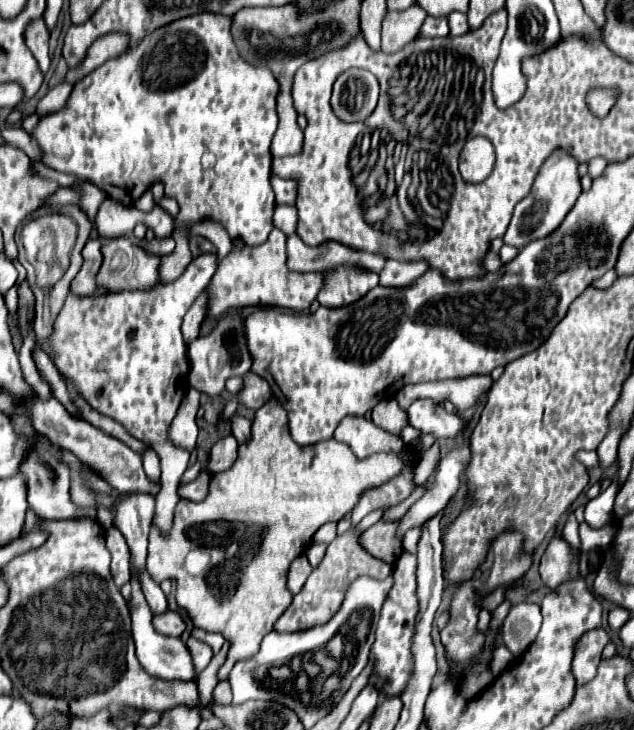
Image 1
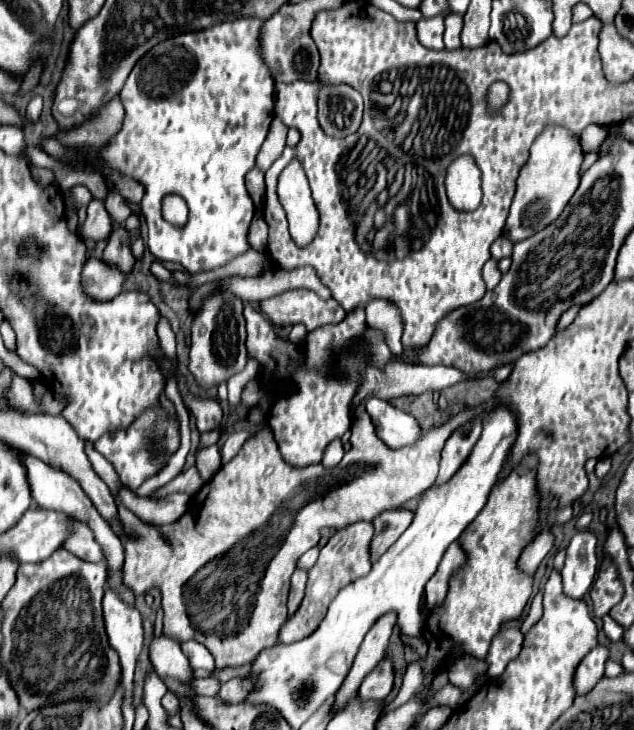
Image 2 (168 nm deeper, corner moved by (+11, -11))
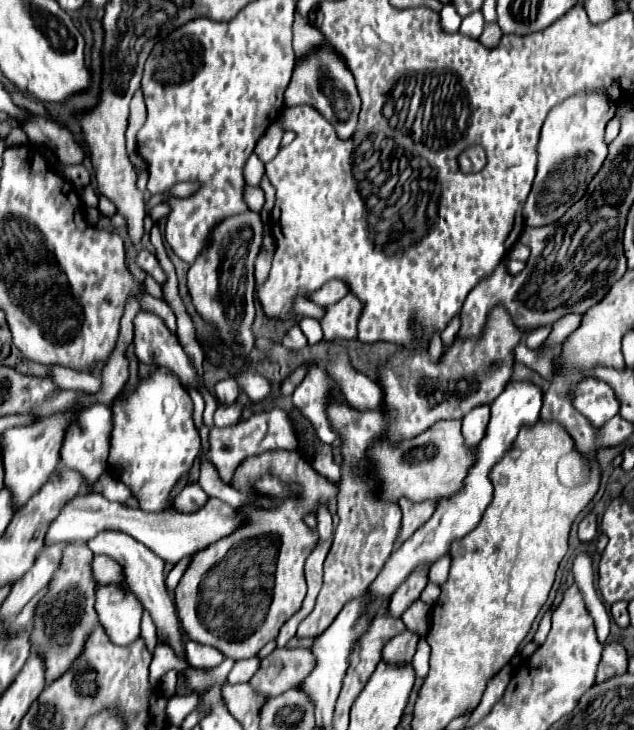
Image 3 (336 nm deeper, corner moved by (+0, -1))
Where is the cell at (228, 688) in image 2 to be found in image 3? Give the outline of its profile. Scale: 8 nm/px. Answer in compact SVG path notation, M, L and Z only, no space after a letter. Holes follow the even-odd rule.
M275 649L261 661L259 673L249 681L253 689L259 689L265 697L281 695L301 685L315 667L311 649Z

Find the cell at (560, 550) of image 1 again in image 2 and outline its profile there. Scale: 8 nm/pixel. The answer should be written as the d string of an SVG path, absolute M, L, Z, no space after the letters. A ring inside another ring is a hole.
M538 591L538 593L533 597L530 607L529 607L529 612L524 619L522 625L521 625L521 631L523 634L526 634L528 632L528 629L536 623L540 617L542 617L543 613L543 591Z

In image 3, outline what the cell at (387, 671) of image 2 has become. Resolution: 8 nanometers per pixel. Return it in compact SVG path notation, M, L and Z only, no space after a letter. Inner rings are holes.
M403 631L395 635L385 647L383 647L383 661L385 663L409 663L415 655L415 647L419 641L419 633L415 631Z

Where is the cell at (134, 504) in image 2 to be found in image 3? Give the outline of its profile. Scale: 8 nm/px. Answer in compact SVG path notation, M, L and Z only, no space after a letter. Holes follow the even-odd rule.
M199 483L185 485L185 489L175 497L175 509L183 513L195 513L209 501L209 495L199 487Z

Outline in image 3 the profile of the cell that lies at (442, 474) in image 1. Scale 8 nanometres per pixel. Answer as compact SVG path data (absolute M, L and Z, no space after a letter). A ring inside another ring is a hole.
M479 405L463 417L463 437L469 447L475 447L487 429L489 423L489 405Z

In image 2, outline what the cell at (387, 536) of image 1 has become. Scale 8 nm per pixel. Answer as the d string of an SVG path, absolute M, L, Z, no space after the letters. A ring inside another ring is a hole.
M408 509L384 511L372 523L374 523L374 537L370 543L370 559L376 561L408 529L408 523L412 523L412 511Z

